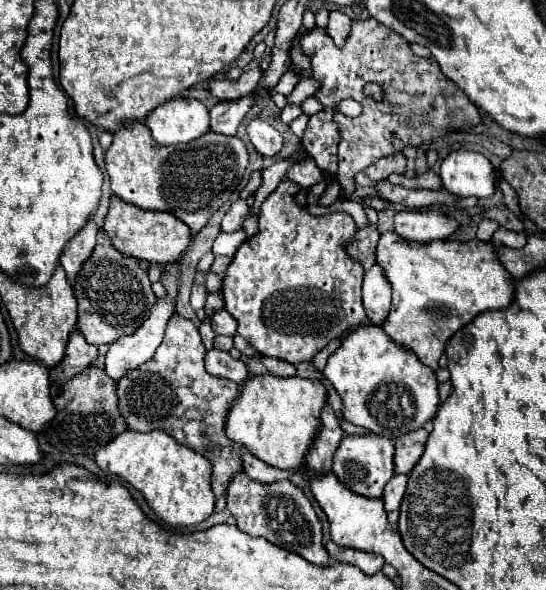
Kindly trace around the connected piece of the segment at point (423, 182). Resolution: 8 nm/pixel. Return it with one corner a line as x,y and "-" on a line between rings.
433,169
423,176
415,178
406,178
404,175
392,174
388,177
388,180
394,185
400,185
408,189
439,190
442,188
441,179

